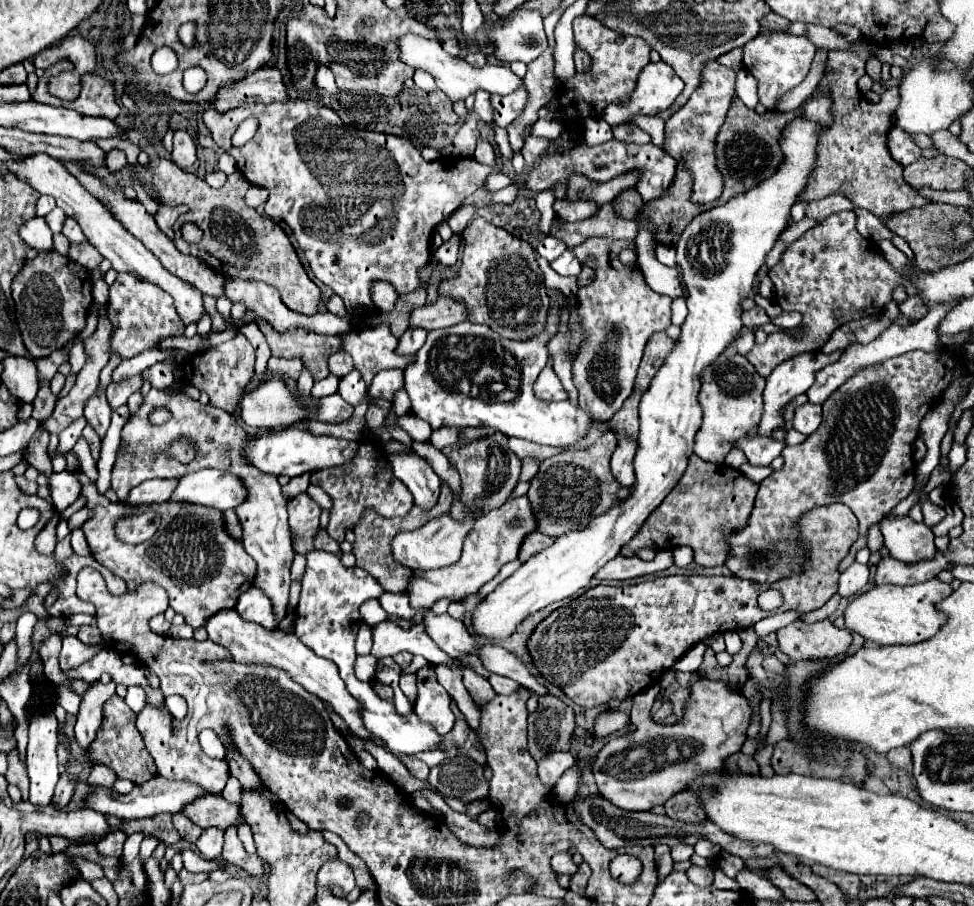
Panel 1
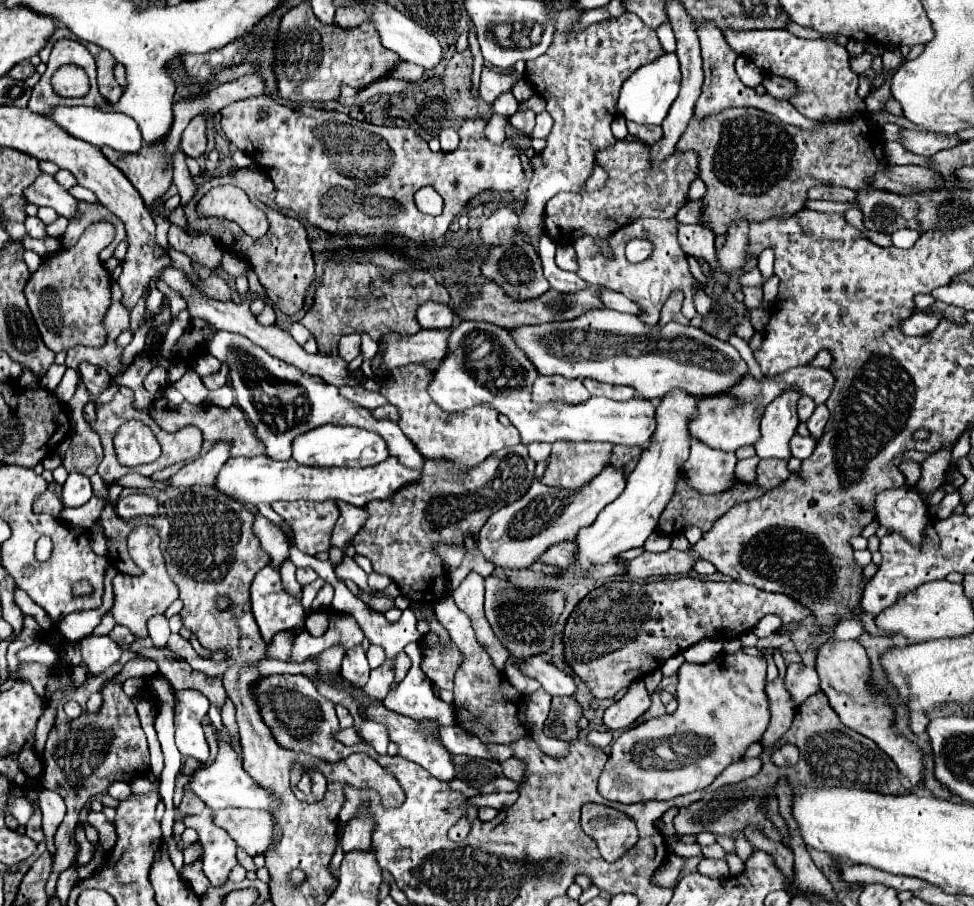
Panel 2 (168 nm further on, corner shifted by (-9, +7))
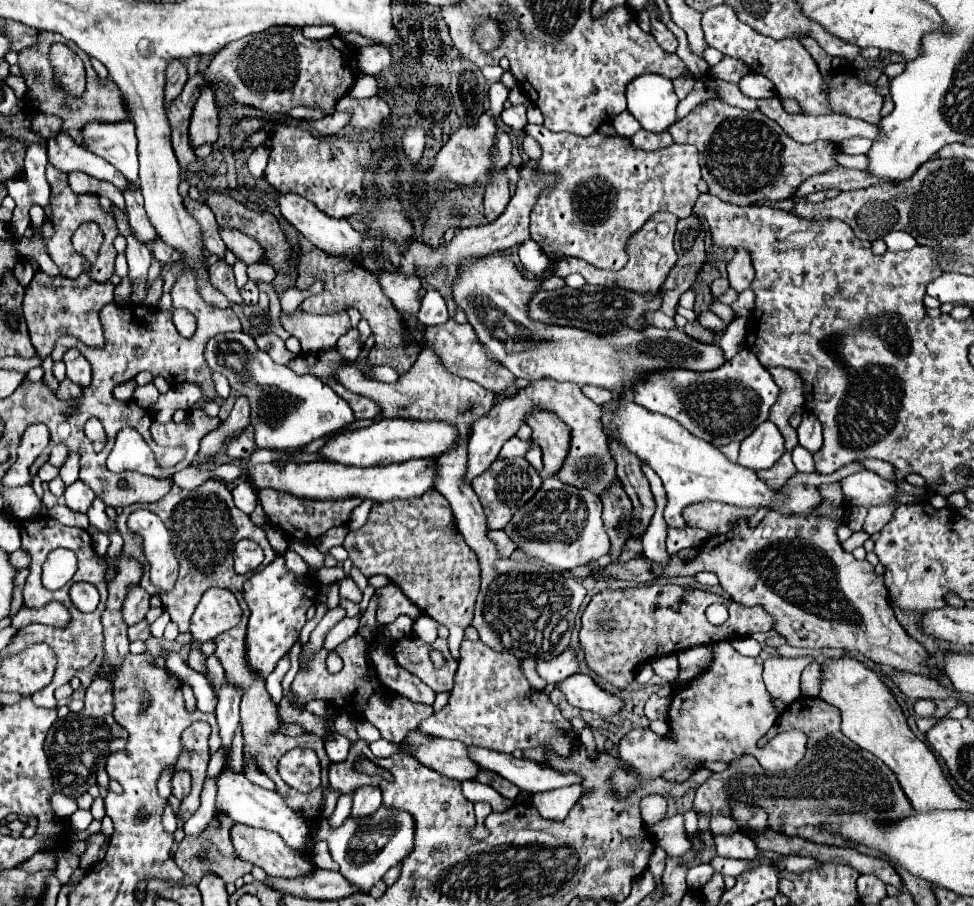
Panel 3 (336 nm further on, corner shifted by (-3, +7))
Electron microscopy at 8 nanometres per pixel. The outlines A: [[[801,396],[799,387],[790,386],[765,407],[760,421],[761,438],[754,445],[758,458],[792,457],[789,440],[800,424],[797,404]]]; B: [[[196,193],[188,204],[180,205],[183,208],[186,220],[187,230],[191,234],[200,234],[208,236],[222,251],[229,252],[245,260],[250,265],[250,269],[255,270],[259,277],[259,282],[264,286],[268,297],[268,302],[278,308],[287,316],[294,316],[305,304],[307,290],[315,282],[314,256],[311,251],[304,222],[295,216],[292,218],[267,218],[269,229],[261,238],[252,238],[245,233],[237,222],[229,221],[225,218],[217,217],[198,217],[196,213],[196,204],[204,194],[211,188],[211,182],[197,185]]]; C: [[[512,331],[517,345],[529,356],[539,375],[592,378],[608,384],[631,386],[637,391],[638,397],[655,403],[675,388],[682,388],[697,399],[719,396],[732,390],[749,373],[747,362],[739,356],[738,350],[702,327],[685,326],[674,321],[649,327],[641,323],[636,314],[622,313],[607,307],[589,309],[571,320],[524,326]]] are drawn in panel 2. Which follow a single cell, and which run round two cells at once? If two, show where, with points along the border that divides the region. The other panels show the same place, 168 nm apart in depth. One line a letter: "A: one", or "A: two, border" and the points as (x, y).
A: one
B: one
C: one

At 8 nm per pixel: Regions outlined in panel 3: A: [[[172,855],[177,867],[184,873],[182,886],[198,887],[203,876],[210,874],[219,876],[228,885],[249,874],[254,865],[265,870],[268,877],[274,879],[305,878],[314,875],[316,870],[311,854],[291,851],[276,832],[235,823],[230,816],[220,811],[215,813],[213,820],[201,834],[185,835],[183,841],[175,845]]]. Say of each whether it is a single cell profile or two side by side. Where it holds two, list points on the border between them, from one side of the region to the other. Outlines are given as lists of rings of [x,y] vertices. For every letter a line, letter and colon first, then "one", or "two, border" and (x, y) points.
A: two, border (236, 823), (230, 832), (234, 850), (241, 858), (253, 865)

